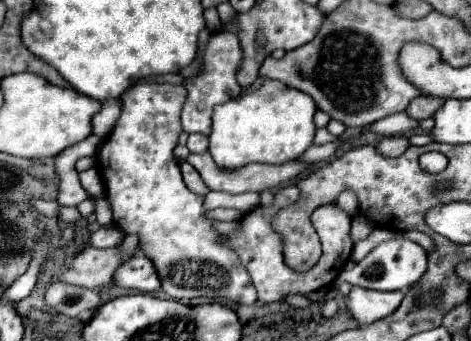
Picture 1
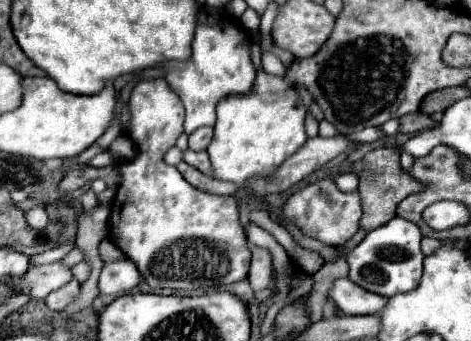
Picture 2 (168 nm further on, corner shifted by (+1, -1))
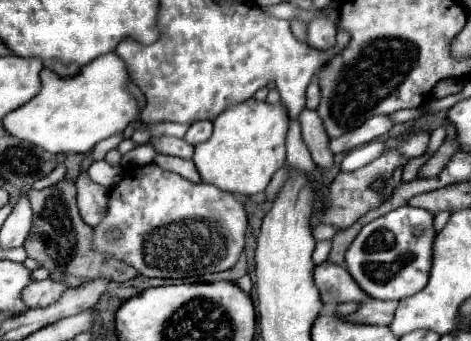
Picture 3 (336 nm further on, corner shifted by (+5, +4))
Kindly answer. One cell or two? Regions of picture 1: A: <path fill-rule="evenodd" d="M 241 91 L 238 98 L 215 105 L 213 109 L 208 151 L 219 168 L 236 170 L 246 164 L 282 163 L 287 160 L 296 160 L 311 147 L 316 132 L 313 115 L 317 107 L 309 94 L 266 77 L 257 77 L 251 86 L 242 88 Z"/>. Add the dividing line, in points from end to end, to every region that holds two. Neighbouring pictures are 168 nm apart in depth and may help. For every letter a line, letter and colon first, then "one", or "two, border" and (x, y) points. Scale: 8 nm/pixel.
A: one

